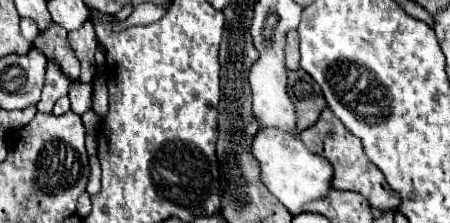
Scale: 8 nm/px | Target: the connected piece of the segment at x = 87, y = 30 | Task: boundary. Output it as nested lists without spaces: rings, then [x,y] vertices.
[[[86,21],[80,29],[70,31],[68,33],[68,41],[78,57],[78,61],[82,63],[82,73],[80,73],[80,81],[82,83],[92,83],[94,73],[96,73],[96,61],[94,61],[94,53],[96,53],[96,33],[90,21]]]

